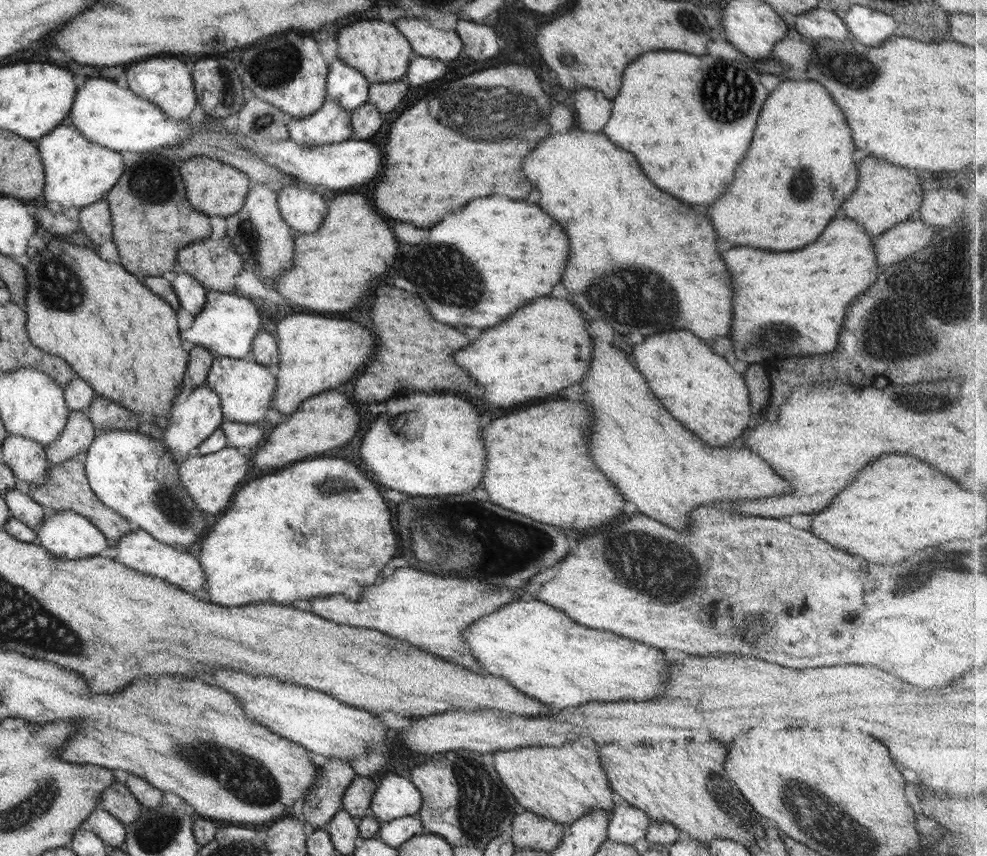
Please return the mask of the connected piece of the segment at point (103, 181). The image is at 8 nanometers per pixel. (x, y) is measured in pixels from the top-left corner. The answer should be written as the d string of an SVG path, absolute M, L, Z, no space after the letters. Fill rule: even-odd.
M62 124L37 142L44 169L46 188L44 198L50 206L81 208L102 199L118 183L124 173L124 157L120 152L92 143L72 124Z

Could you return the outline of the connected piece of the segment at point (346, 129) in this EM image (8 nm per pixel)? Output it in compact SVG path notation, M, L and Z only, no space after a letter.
M327 100L320 109L306 118L291 119L289 138L302 145L320 146L354 138L350 113L333 100Z

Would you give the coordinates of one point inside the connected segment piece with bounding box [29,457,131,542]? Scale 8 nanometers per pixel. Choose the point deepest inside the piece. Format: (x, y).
(67, 487)

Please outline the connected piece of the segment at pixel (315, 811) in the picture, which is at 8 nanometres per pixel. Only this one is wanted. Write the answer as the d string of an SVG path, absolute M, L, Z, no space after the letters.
M330 758L328 763L319 766L316 782L310 787L309 793L305 796L303 814L306 822L310 823L313 830L325 830L327 824L335 817L335 814L343 808L342 799L345 790L358 775L352 769L352 762Z

